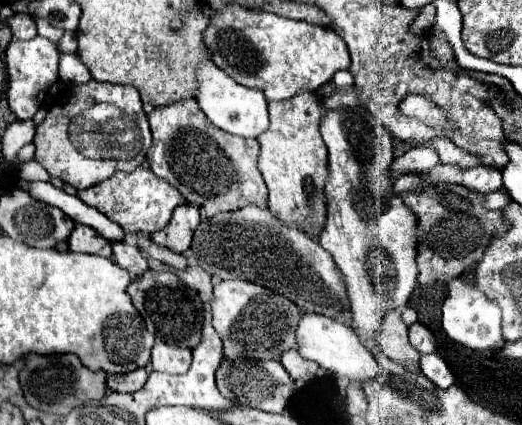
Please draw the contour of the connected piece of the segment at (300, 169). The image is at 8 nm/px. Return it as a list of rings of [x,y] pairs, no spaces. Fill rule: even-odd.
[[[300,91],[296,93],[294,97],[290,99],[284,99],[284,101],[270,101],[268,103],[268,109],[270,109],[270,127],[258,137],[258,143],[260,143],[260,155],[258,155],[258,169],[266,181],[266,187],[268,187],[268,207],[282,219],[286,221],[288,225],[298,225],[300,229],[300,221],[316,221],[316,225],[324,227],[324,177],[328,177],[328,151],[326,151],[326,145],[322,141],[322,135],[320,135],[320,123],[322,123],[322,117],[326,115],[326,107],[320,103],[320,99],[312,93],[312,91]]]

